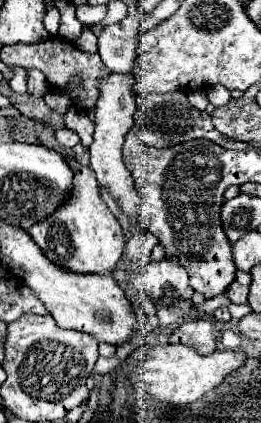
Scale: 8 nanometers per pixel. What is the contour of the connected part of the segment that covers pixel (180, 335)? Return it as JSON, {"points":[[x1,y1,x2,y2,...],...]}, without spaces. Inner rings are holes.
{"points":[[188,320,172,332,170,342,190,344,198,352,214,352,216,350,216,328,208,320]]}

